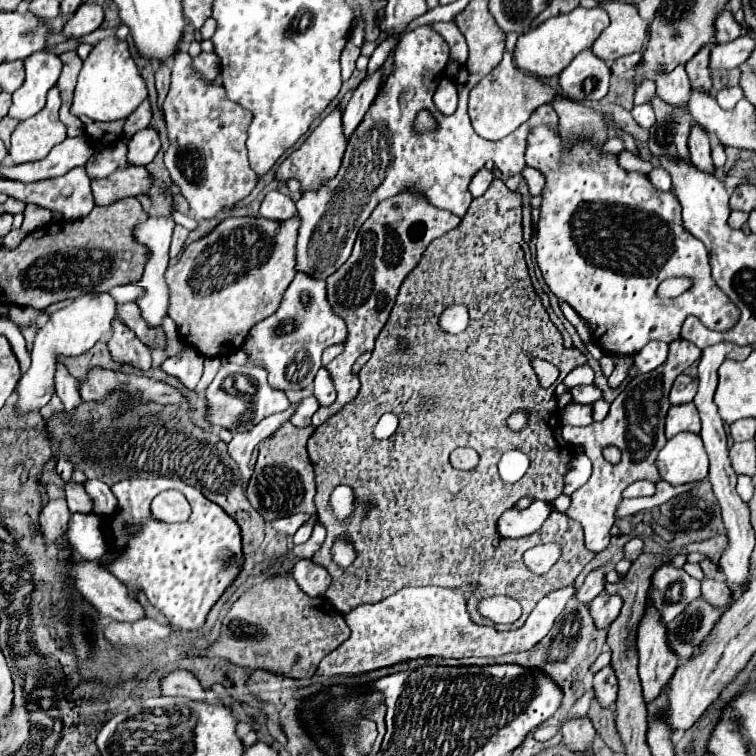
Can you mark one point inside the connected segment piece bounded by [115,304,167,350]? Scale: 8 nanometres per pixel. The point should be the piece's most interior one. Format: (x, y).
(129, 313)

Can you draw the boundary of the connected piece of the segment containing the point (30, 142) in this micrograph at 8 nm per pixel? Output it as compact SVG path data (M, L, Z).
M53 86L47 92L45 108L33 118L17 124L17 128L11 134L11 148L9 148L13 164L41 160L51 152L53 146L57 146L67 138L65 134L67 128L59 120L59 106L61 106L59 90Z

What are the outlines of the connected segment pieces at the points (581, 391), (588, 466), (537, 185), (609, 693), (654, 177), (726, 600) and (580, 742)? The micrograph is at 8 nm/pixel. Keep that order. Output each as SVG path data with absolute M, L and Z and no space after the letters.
M587 384L587 386L575 386L571 390L573 394L573 402L595 402L599 398L603 398L603 390L597 388L595 384Z
M575 454L569 474L565 474L565 495L571 495L583 486L592 472L592 463L585 454Z
M527 166L527 170L523 172L523 178L527 180L529 190L531 190L533 196L539 196L539 194L543 192L543 188L545 188L545 178L541 176L541 170L535 170L535 168L529 168L529 166Z
M611 664L595 674L593 688L595 688L595 696L601 702L601 706L615 704L615 698L617 698L617 676L615 676L615 670L613 670Z
M660 166L654 168L649 173L648 178L655 187L663 191L670 191L672 188L672 180L670 174Z
M705 578L701 582L701 590L703 590L703 598L711 606L717 606L717 608L725 608L727 606L729 608L733 604L733 592L725 582L715 582L715 580Z
M589 716L583 718L571 718L561 728L563 740L571 750L587 750L591 746L591 740L595 736L595 728L589 722Z

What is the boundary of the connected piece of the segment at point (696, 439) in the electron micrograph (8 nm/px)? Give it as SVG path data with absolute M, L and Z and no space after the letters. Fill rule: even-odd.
M679 432L657 456L657 468L663 480L669 484L699 482L709 474L709 458L703 448L703 440L693 432Z

